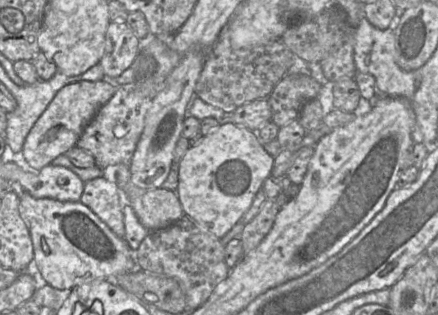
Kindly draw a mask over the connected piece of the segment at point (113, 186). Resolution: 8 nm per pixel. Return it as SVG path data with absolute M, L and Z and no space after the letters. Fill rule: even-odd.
M103 176L85 182L80 202L88 206L119 238L124 239L124 197L116 183Z

